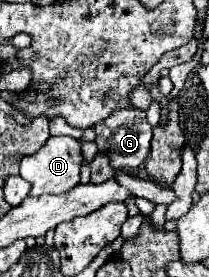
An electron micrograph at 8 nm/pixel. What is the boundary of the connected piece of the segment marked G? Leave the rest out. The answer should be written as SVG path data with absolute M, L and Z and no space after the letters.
M124 108L120 112L112 112L106 120L94 124L98 152L110 158L114 168L138 168L150 156L150 140L152 140L152 126L146 120L146 112L138 108Z

